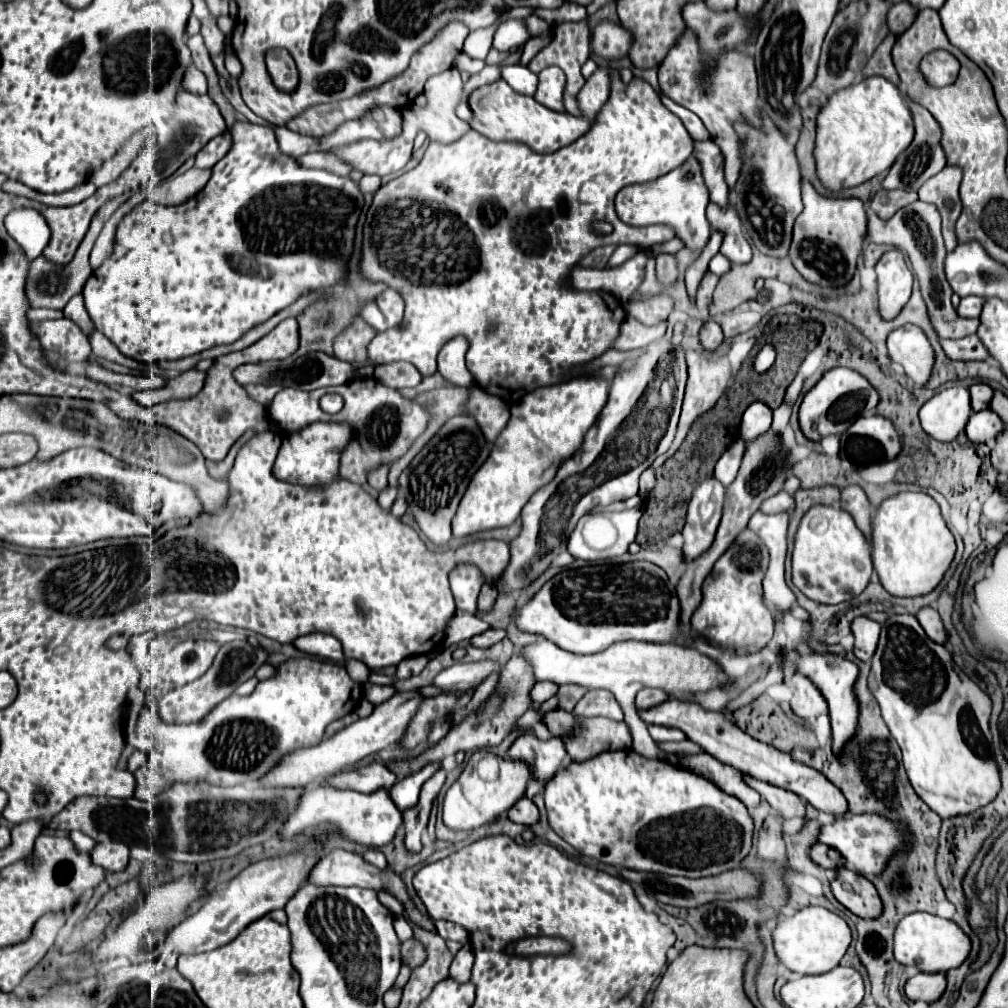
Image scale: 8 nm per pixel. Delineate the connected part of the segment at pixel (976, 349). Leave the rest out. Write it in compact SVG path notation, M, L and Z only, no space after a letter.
M976 334L962 338L962 340L942 340L940 344L944 348L944 352L948 354L948 358L952 360L986 360L990 358L988 350L982 346L982 342L978 340Z

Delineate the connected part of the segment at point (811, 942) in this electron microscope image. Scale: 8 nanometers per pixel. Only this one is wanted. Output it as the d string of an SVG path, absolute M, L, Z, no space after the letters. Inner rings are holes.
M806 906L796 914L782 918L772 930L772 940L780 964L784 964L790 972L820 974L832 970L842 960L846 948L850 946L852 934L848 924L834 912L818 906Z

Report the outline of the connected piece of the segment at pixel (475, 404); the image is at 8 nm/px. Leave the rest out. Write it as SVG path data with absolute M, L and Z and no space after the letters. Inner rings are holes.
M478 386L470 388L468 412L478 420L488 442L496 442L496 438L500 436L500 432L506 428L506 424L510 420L508 408L502 406L498 398L486 396L486 392L480 390Z

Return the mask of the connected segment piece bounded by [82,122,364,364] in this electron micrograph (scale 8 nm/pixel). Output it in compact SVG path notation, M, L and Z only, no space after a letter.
M238 122L236 126L232 126L230 134L232 134L230 152L212 168L212 178L208 180L204 190L200 190L194 198L186 200L180 206L160 206L160 204L154 204L152 200L146 200L140 206L136 206L128 216L124 216L124 220L120 222L116 230L116 246L114 246L112 256L100 268L92 272L92 276L88 278L82 290L86 312L94 320L96 330L102 332L106 338L110 338L120 348L122 354L134 360L142 360L150 364L160 362L160 360L180 360L186 356L200 354L214 346L232 344L240 340L254 326L266 322L276 312L294 304L302 294L312 292L312 290L326 290L334 284L346 284L348 262L354 252L354 228L364 206L364 194L360 186L354 180L336 176L328 170L304 168L302 164L298 164L296 158L282 154L272 126L256 126L250 122Z

